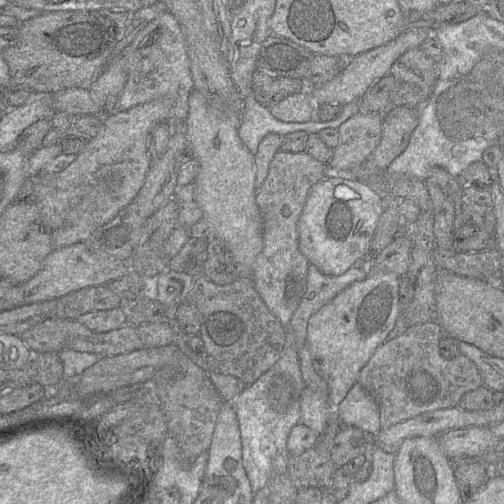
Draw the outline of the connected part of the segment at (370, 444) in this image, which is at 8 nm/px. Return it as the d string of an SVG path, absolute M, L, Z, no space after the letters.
M342 427L333 440L329 456L336 467L345 466L359 455L365 455L371 462L377 447L374 435L357 428Z

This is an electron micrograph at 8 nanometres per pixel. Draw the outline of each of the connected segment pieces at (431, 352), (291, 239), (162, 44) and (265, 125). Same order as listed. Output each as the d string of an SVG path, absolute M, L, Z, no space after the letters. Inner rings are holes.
M437 321L408 326L406 331L380 345L361 369L358 383L374 398L379 407L382 429L416 417L426 412L456 407L462 396L483 386L476 365L465 355L446 359L439 350L439 342L444 331Z
M280 149L256 192L256 203L263 219L263 249L256 258L252 282L286 332L289 332L290 321L307 286L309 261L299 247L298 222L312 188L322 180L327 166L307 151L292 153Z
M169 11L161 13L121 53L127 62L127 80L119 97L117 110L128 110L154 99L170 99L173 102L171 118L185 123L194 82L186 38L175 16Z
M254 92L246 97L244 99L244 115L243 115L243 121L242 121L242 124L239 128L239 136L240 136L240 139L242 140L243 144L247 147L247 149L255 154L258 147L259 147L259 144L263 141L263 139L268 135L268 134L272 134L272 133L276 133L276 134L280 134L282 136L285 136L289 133L293 133L293 132L296 132L296 131L305 131L307 132L308 134L311 134L311 133L319 133L321 132L323 129L326 129L326 128L331 128L331 126L329 126L329 123L328 122L332 122L334 120L331 120L331 121L327 121L327 122L323 122L323 121L317 121L317 120L311 120L309 122L303 122L303 123L296 123L296 122L284 122L284 121L281 121L279 119L277 119L270 111L270 108L267 108L265 107L263 104L261 104L255 97L254 95Z

